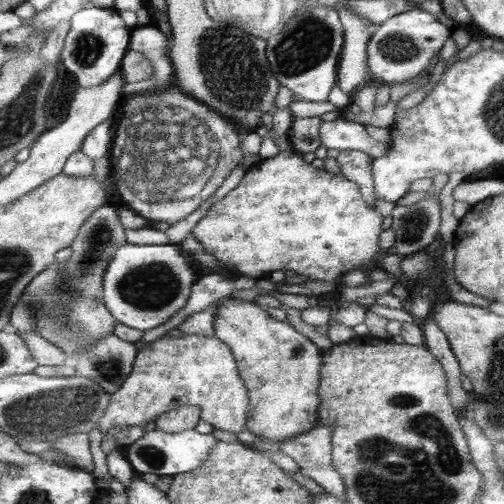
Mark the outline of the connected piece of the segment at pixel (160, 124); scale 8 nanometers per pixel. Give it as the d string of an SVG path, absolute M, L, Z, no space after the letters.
M176 84L157 92L123 96L117 116L115 140L111 140L108 156L108 172L101 183L107 192L107 200L115 208L133 210L142 218L173 224L191 216L223 186L237 166L242 166L246 158L237 126L203 102L185 94Z

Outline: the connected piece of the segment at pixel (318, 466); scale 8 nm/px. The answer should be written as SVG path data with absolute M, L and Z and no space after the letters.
M320 424L303 434L282 440L279 450L290 456L301 468L302 474L312 478L327 493L350 502L347 497L347 482L336 468L333 456L332 426Z

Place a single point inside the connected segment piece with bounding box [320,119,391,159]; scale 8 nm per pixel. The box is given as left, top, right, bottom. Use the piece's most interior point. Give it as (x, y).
(339, 135)

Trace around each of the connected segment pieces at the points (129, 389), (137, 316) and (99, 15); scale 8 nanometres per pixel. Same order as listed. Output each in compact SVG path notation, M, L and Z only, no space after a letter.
M183 335L168 339L165 336L151 338L139 346L136 364L130 377L119 392L112 395L112 403L109 405L106 415L99 420L96 432L103 435L116 426L145 426L153 427L160 416L177 410L180 406L198 406L201 409L201 418L212 424L214 428L225 430L225 432L241 432L248 426L250 419L250 406L252 398L244 378L240 375L236 356L232 346L229 346L217 335L197 336Z
M127 241L115 251L105 271L104 303L121 324L153 335L168 327L172 316L188 303L195 275L190 257L177 244L140 245Z
M93 6L80 10L70 23L71 28L62 52L62 64L69 73L75 75L79 88L99 88L122 68L123 59L131 49L130 42L135 28L125 24L117 9Z

